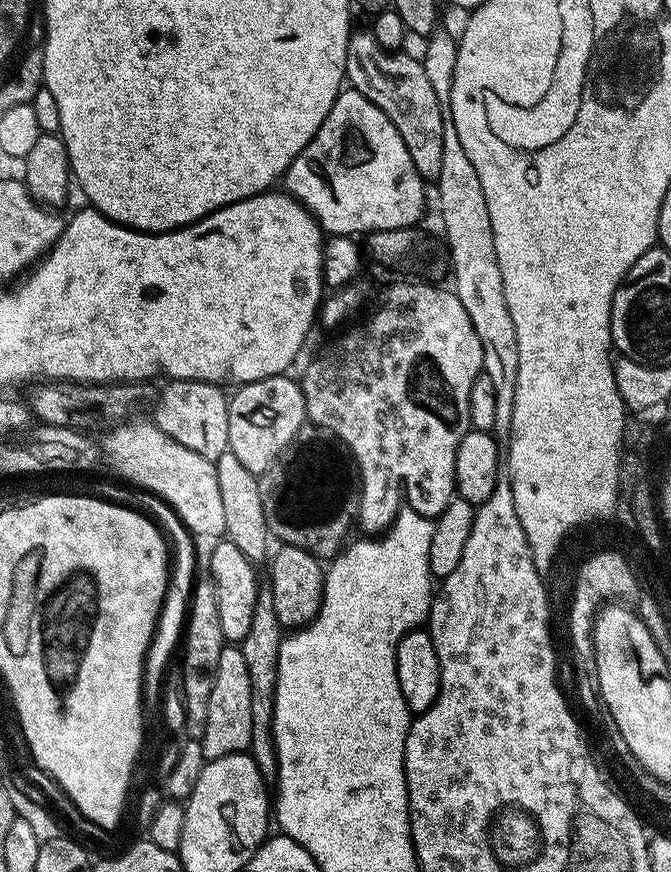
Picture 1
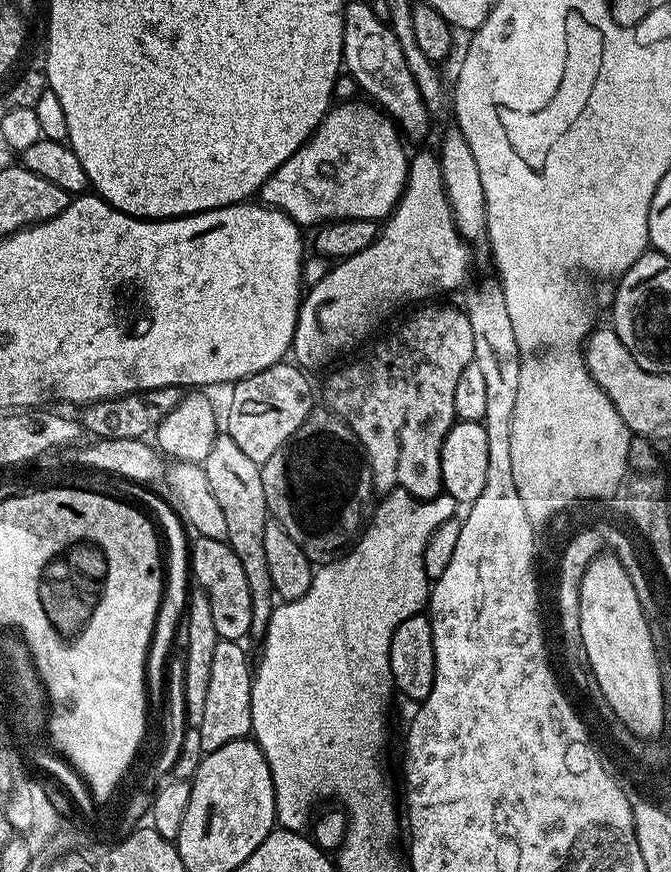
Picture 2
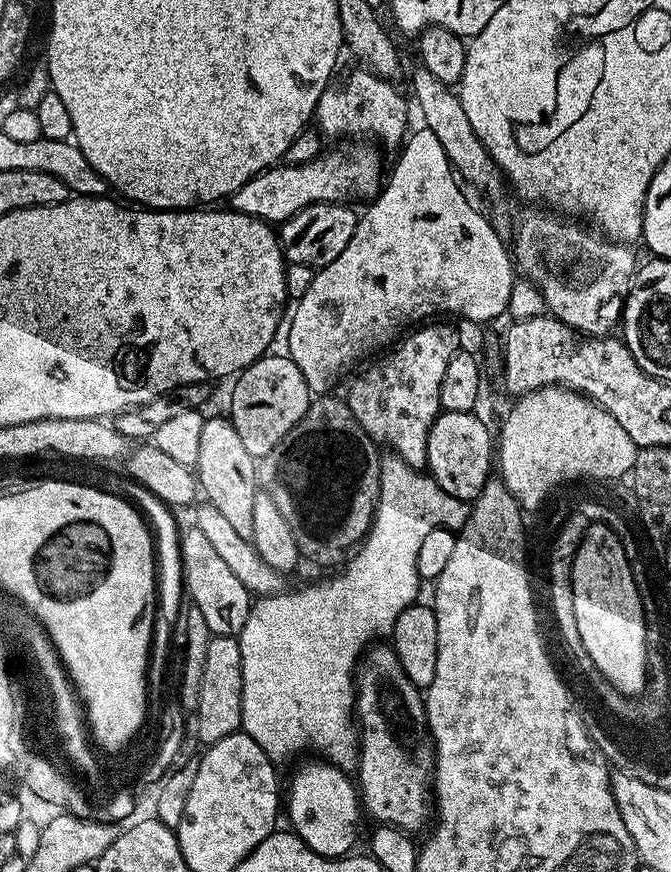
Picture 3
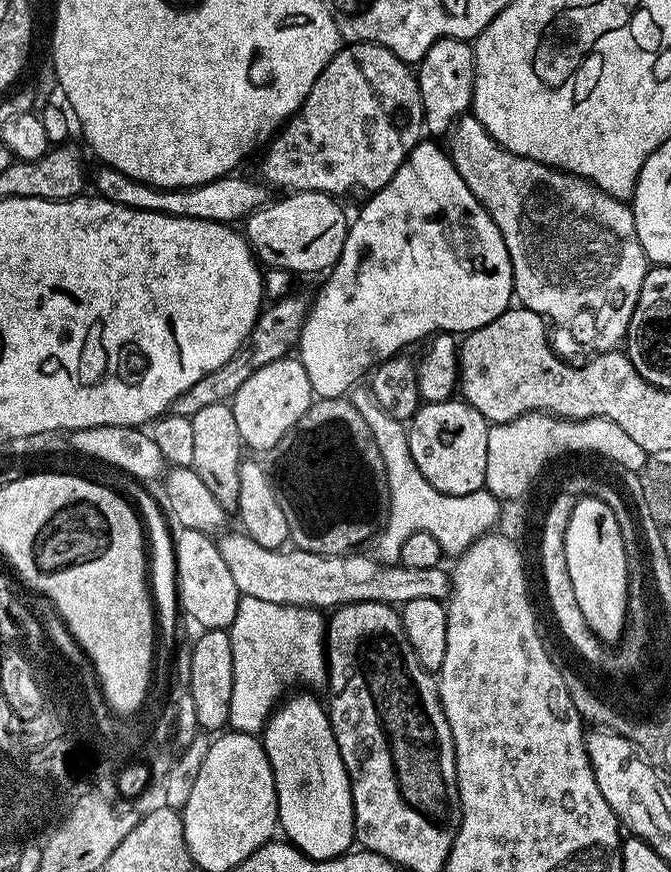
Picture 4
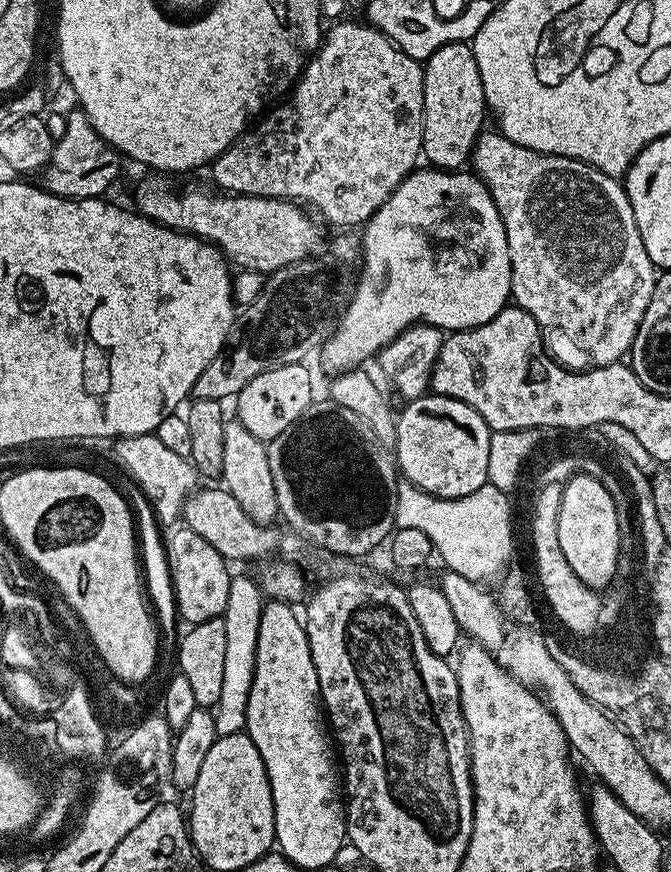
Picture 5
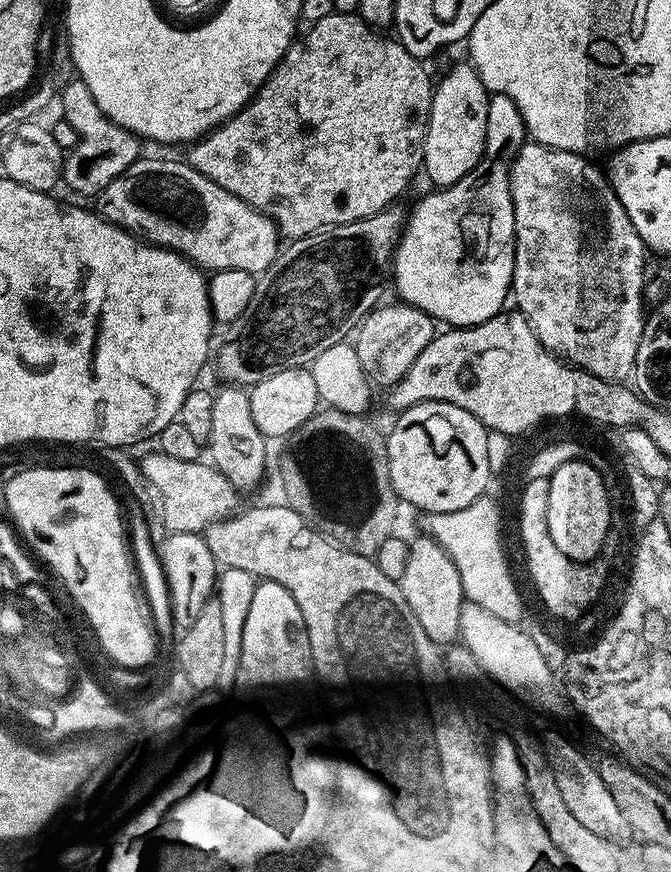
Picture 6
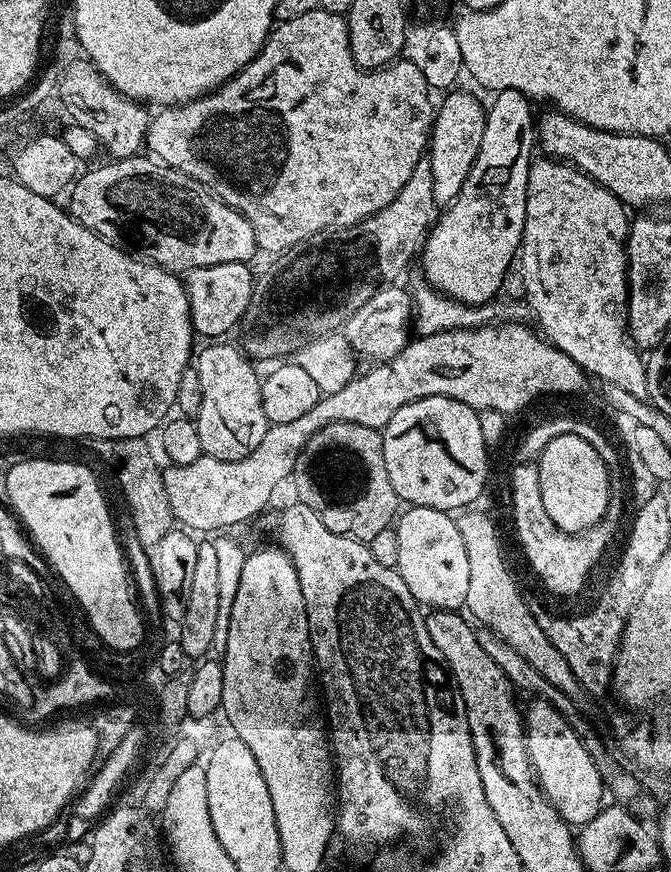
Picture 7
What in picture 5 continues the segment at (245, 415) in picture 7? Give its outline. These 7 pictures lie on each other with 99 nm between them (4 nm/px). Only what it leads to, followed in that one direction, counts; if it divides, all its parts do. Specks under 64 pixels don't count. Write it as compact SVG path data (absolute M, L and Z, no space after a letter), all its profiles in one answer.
M235 418L225 419L224 429L222 430L222 470L220 471L223 487L228 489L230 495L238 501L238 506L246 510L246 514L254 522L259 524L271 525L272 519L280 516L278 510L278 498L274 494L274 478L270 475L270 458L265 441L254 438L246 426L242 426Z

